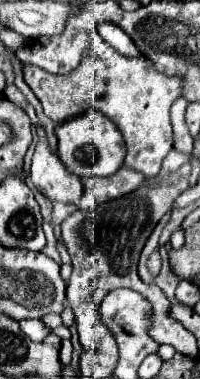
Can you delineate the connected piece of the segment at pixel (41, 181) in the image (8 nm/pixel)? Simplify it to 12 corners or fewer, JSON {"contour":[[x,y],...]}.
{"contour":[[38,125],[32,185],[58,203],[78,203],[80,177],[50,153]]}

